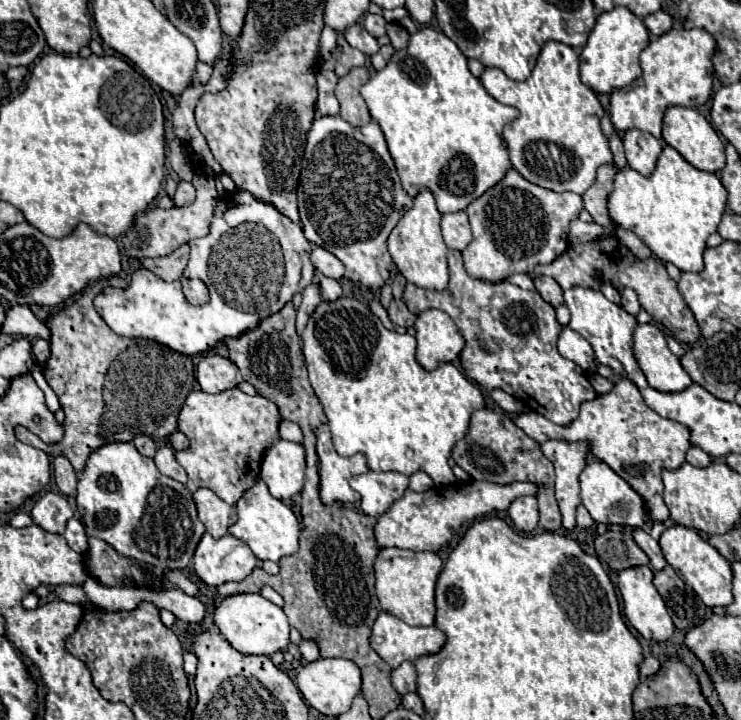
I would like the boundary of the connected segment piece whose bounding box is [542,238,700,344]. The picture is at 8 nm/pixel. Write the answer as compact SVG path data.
M600 238L600 240L588 242L588 244L570 246L560 258L556 258L552 264L544 266L542 274L552 276L564 290L570 286L598 288L598 276L602 276L606 282L610 282L618 290L632 288L638 294L642 308L646 308L648 314L652 314L652 318L656 318L656 322L660 322L678 342L692 344L700 336L692 310L688 310L688 304L684 302L684 298L678 290L678 284L668 276L666 266L656 258L638 262L618 238Z

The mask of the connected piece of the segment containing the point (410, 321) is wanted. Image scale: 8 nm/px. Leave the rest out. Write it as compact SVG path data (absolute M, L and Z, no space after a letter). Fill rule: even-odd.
M392 300L388 306L388 314L390 314L392 324L398 324L398 326L408 328L408 326L414 326L416 322L416 316L408 310L408 306L402 300Z

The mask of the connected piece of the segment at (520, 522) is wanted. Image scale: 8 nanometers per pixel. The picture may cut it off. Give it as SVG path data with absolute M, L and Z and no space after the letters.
M520 496L520 498L516 498L510 504L508 514L510 514L512 522L516 524L516 528L520 528L524 532L532 532L538 526L538 502L536 502L536 496Z

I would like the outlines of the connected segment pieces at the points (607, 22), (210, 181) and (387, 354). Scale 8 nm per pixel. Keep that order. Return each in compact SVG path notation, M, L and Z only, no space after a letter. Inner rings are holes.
M616 6L610 12L602 12L580 54L582 82L590 86L594 92L606 92L606 94L632 84L642 74L638 58L640 52L648 46L648 40L650 40L648 28L628 8Z
M196 174L192 184L196 186L196 200L190 206L172 206L168 210L152 208L152 210L146 210L144 214L136 216L136 222L132 224L132 228L120 238L122 244L124 244L124 254L130 260L166 256L166 254L174 252L178 246L208 234L208 228L210 228L210 222L212 222L212 212L214 212L214 206L218 202L214 178Z
M338 298L334 302L326 302L322 300L312 318L308 320L308 326L302 330L302 350L304 350L304 356L306 356L306 366L308 366L308 374L310 374L310 384L328 416L328 426L330 426L330 432L332 432L332 440L334 440L334 448L340 456L354 456L358 452L366 454L366 460L368 460L368 468L374 470L374 472L386 472L386 470L396 470L400 474L414 474L418 470L424 470L436 486L452 486L456 482L456 476L452 472L452 468L448 466L448 458L450 458L450 452L452 452L452 446L454 442L458 442L460 438L466 436L466 430L468 430L468 422L470 422L470 414L478 408L484 406L484 396L480 392L480 388L476 384L472 384L466 376L460 374L458 368L454 368L452 364L442 364L433 371L424 370L418 362L416 362L416 338L410 336L410 334L398 334L398 332L392 332L388 328L384 328L382 320L372 314L372 310L356 300L356 298Z

